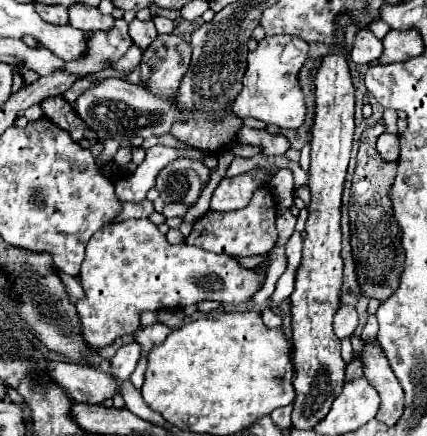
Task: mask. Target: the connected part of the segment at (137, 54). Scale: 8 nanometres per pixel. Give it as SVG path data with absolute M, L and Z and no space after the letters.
M132 43L132 45L130 45L130 49L126 51L126 55L124 55L118 63L112 63L112 67L114 67L114 69L118 69L118 71L132 71L132 69L136 69L136 67L138 67L140 57L142 57L142 51Z

